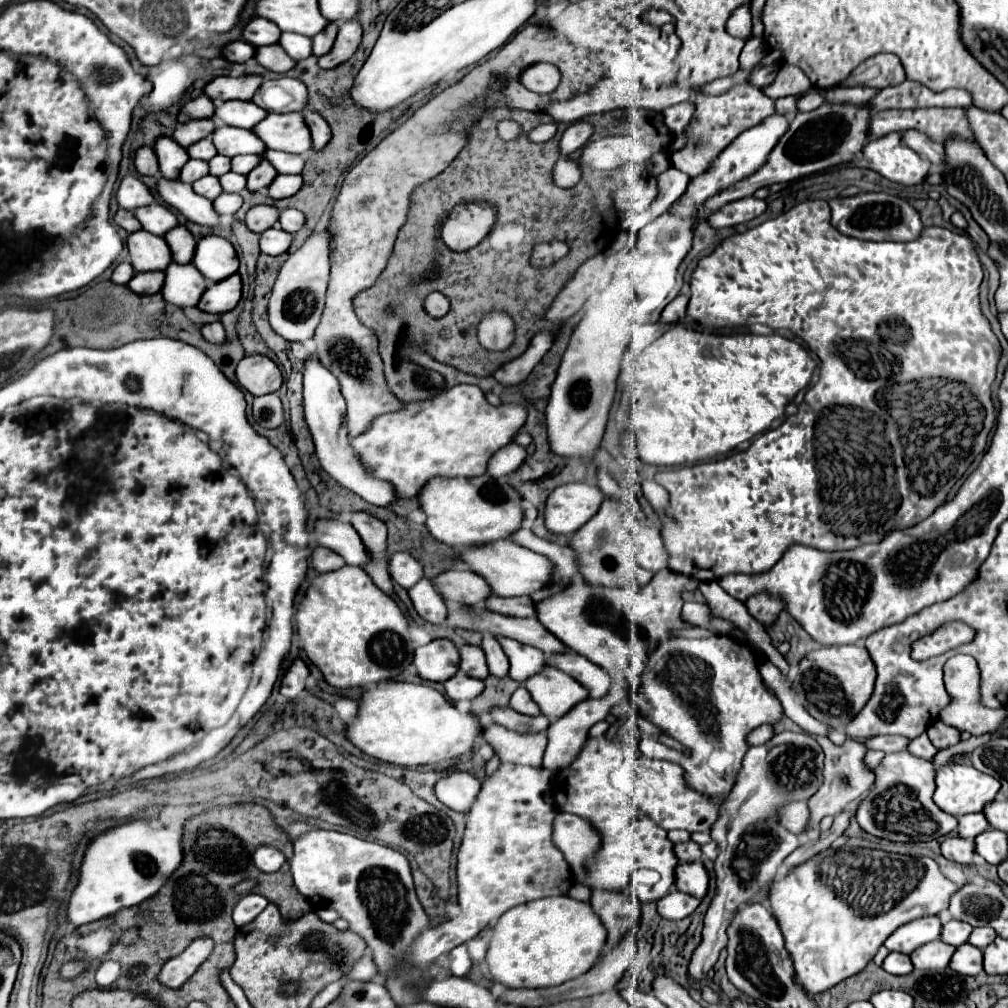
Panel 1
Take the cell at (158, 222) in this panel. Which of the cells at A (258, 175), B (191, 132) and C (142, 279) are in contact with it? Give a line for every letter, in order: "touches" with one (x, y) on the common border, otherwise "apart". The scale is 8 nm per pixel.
A: apart
B: apart
C: apart

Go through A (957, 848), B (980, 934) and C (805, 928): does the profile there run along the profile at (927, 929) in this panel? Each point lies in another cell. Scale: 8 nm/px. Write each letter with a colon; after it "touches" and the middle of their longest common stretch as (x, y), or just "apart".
A: apart
B: apart
C: touches (908, 922)

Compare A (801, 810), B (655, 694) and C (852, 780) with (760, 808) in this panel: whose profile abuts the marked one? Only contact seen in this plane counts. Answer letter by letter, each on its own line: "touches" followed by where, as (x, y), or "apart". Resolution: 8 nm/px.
A: touches (783, 824)
B: touches (737, 774)
C: touches (823, 767)

